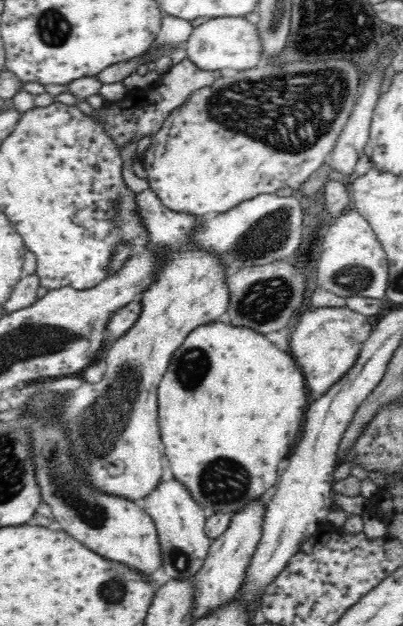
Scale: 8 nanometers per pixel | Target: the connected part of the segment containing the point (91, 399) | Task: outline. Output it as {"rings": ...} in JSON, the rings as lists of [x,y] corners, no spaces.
{"rings":[[[152,188],[135,194],[138,218],[142,228],[148,232],[147,248],[154,250],[158,263],[154,269],[152,283],[140,293],[140,315],[136,323],[126,331],[117,334],[107,346],[104,361],[107,369],[103,378],[96,384],[84,383],[72,391],[64,403],[62,421],[68,425],[74,445],[74,457],[90,477],[90,483],[104,491],[120,497],[142,499],[154,490],[162,478],[163,442],[159,429],[159,401],[156,393],[160,380],[168,369],[172,355],[192,329],[198,325],[220,319],[228,311],[230,290],[227,277],[230,273],[221,257],[195,241],[195,231],[204,223],[204,218],[186,212],[168,210]]]}

